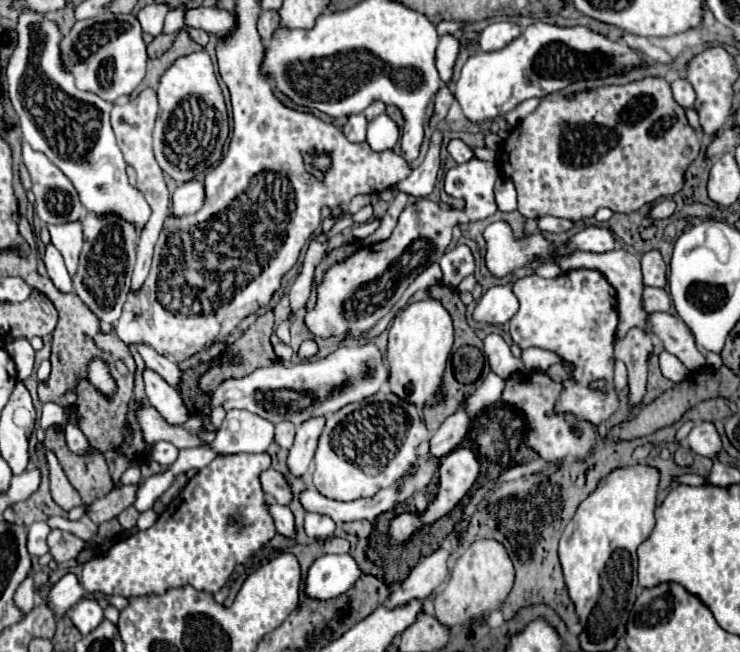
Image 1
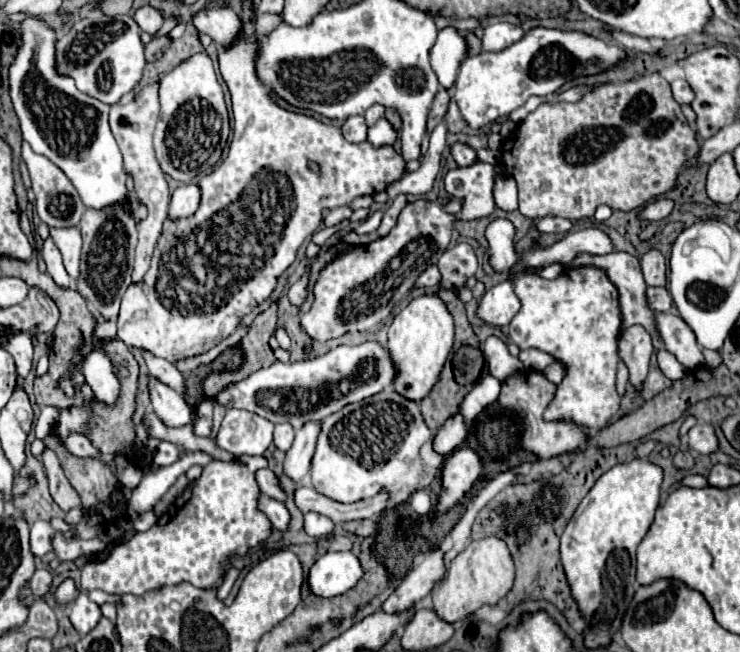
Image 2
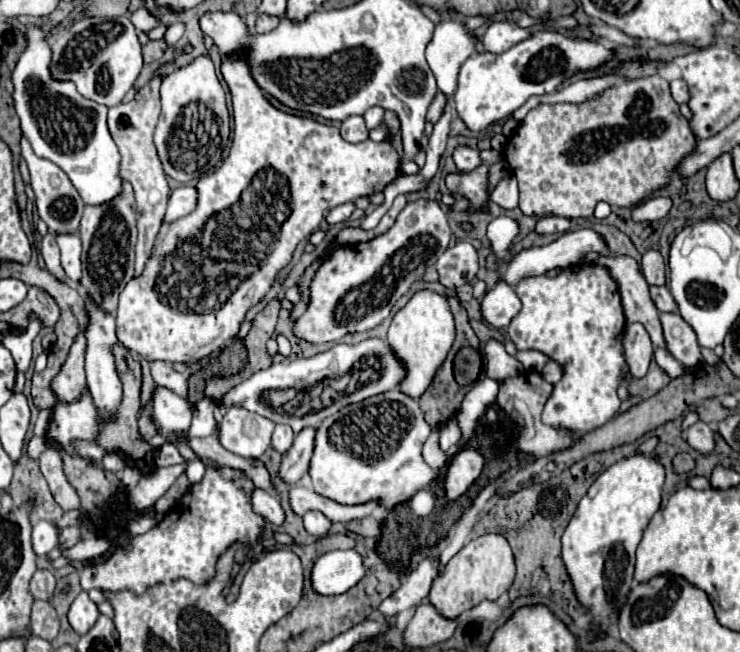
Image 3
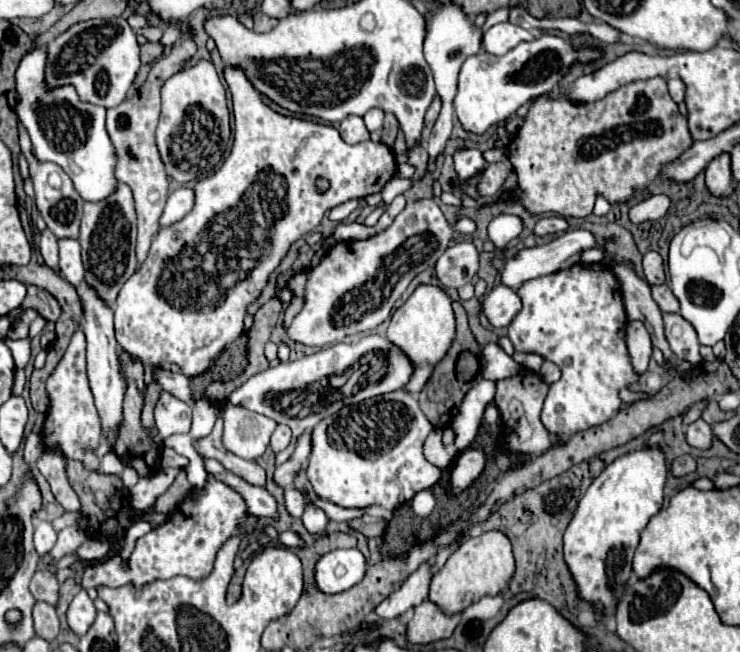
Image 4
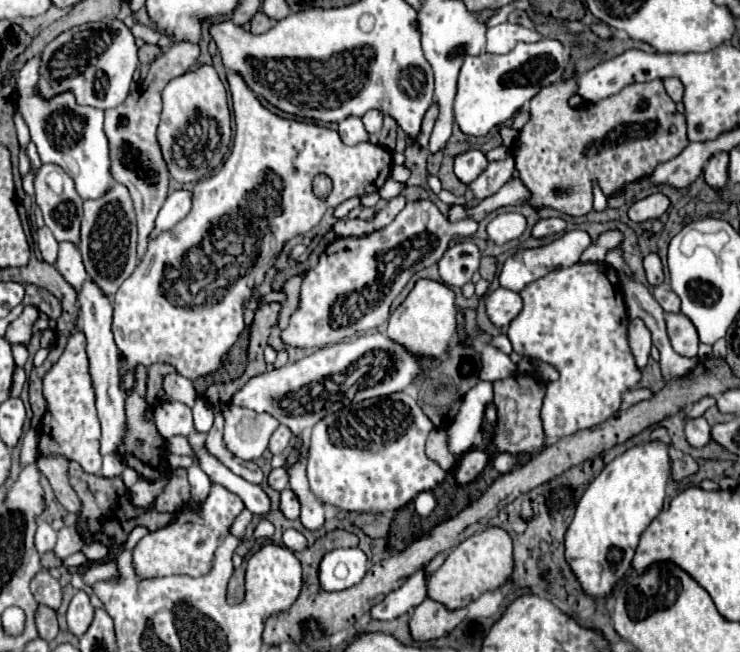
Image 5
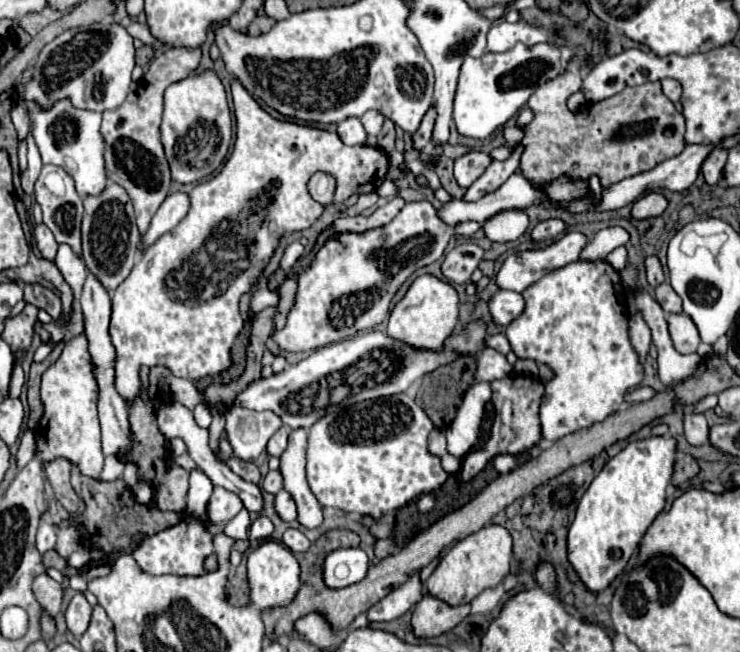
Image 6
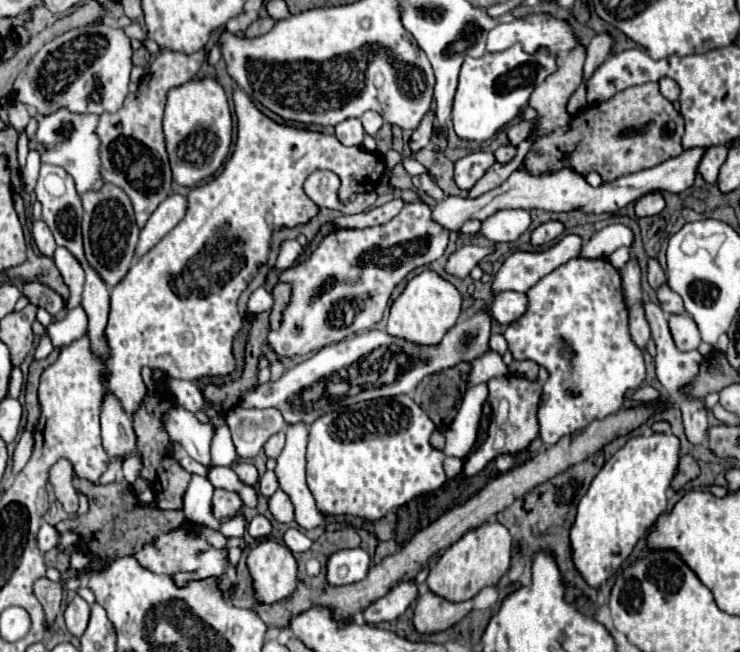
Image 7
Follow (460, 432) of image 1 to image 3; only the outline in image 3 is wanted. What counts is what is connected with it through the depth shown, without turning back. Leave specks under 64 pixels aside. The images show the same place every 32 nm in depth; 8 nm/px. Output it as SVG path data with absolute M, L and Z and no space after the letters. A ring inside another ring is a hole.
M450 420L440 430L440 446L442 446L442 450L450 450L458 444L458 440L460 440L460 428L458 428L456 420Z

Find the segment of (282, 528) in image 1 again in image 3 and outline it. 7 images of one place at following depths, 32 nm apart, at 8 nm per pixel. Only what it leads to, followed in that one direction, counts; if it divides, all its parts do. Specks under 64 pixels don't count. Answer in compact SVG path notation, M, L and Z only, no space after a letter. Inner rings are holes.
M254 488L252 494L250 494L250 504L252 504L252 510L256 514L262 514L266 520L270 520L272 524L282 524L284 522L284 512L280 508L280 502L276 496L272 494L266 494L264 490L258 490Z

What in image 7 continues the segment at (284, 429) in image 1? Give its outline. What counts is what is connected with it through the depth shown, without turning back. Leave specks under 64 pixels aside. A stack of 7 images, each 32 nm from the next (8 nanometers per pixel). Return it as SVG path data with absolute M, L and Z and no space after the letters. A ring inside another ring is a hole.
M284 430L278 432L278 434L274 434L274 436L266 442L266 446L264 446L264 454L266 454L266 458L278 458L278 454L282 452L284 442L286 442L286 434L284 434Z

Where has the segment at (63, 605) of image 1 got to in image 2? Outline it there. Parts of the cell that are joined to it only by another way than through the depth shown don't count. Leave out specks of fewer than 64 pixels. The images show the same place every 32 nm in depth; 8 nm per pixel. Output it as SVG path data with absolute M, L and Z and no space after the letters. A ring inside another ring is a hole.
M64 580L64 582L62 582L58 588L56 588L54 596L56 596L56 600L58 600L60 604L68 604L68 602L74 602L74 598L78 596L74 582L72 582L72 580Z

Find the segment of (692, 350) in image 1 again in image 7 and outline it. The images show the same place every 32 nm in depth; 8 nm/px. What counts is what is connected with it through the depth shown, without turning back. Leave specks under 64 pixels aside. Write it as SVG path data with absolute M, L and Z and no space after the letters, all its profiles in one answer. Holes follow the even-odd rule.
M672 314L670 316L670 332L680 350L696 350L700 346L700 334L696 322L688 314Z

